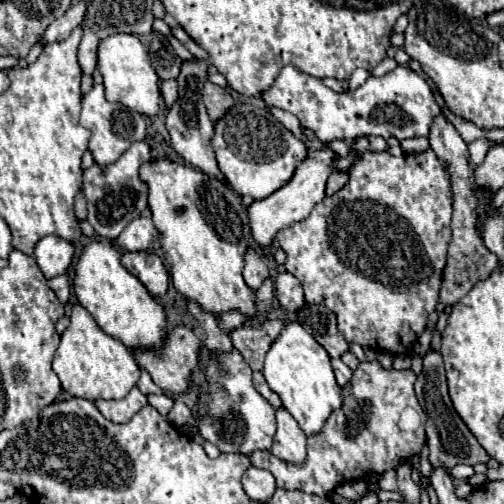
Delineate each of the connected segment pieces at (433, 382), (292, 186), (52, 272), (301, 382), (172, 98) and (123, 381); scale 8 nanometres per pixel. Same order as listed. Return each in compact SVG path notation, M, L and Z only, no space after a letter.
M428 352L424 356L424 368L422 374L416 380L416 396L420 406L426 412L426 436L428 436L428 460L434 466L444 466L446 470L452 470L456 464L486 464L490 456L486 450L478 444L474 434L468 430L468 426L462 422L458 412L452 406L452 400L448 396L446 388L446 376L444 376L444 362L440 352Z
M322 150L322 152L308 152L308 158L298 166L298 170L294 172L292 180L282 186L280 190L276 190L274 194L270 194L268 198L262 200L254 200L248 208L248 220L250 220L250 230L254 240L262 246L262 248L270 248L276 234L282 228L288 228L300 220L304 220L312 208L324 198L324 188L326 188L326 180L332 174L332 158L334 152L332 150Z
M46 236L36 244L34 256L42 274L46 278L54 278L66 274L74 256L74 246L66 240L60 240L58 236Z
M296 320L284 322L280 336L274 340L270 350L266 352L262 374L270 384L270 388L282 398L284 408L294 416L294 420L306 434L320 432L320 428L324 426L324 420L334 412L334 408L342 406L340 386L336 384L328 352Z
M166 80L160 84L160 92L162 92L162 98L166 102L166 106L170 108L176 100L178 100L178 84L176 80Z
M78 302L72 306L70 326L62 334L60 346L54 356L54 372L62 382L62 388L78 398L98 400L98 398L124 398L138 382L140 368L128 348L114 336L108 336L90 312Z

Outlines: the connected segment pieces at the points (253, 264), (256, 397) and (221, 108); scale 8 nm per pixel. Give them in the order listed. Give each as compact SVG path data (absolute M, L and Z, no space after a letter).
M248 250L246 252L246 266L244 266L246 284L256 292L266 278L268 278L268 268L266 268L264 260L254 250Z
M236 348L230 352L210 354L206 378L208 382L200 386L198 398L198 434L220 452L250 454L254 450L270 450L276 434L276 412L254 388L252 370L244 362L242 354Z
M206 82L202 98L204 98L204 106L208 110L210 120L214 120L214 122L220 120L234 106L232 96L224 88L220 88L216 84L210 84L210 82Z

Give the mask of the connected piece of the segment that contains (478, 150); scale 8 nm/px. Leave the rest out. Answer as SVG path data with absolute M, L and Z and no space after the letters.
M478 138L478 140L470 142L470 144L468 144L468 150L470 150L470 160L472 160L472 164L480 166L482 160L484 160L484 156L486 156L486 152L488 152L488 148L490 148L492 144L494 144L494 142L488 140L488 138Z

